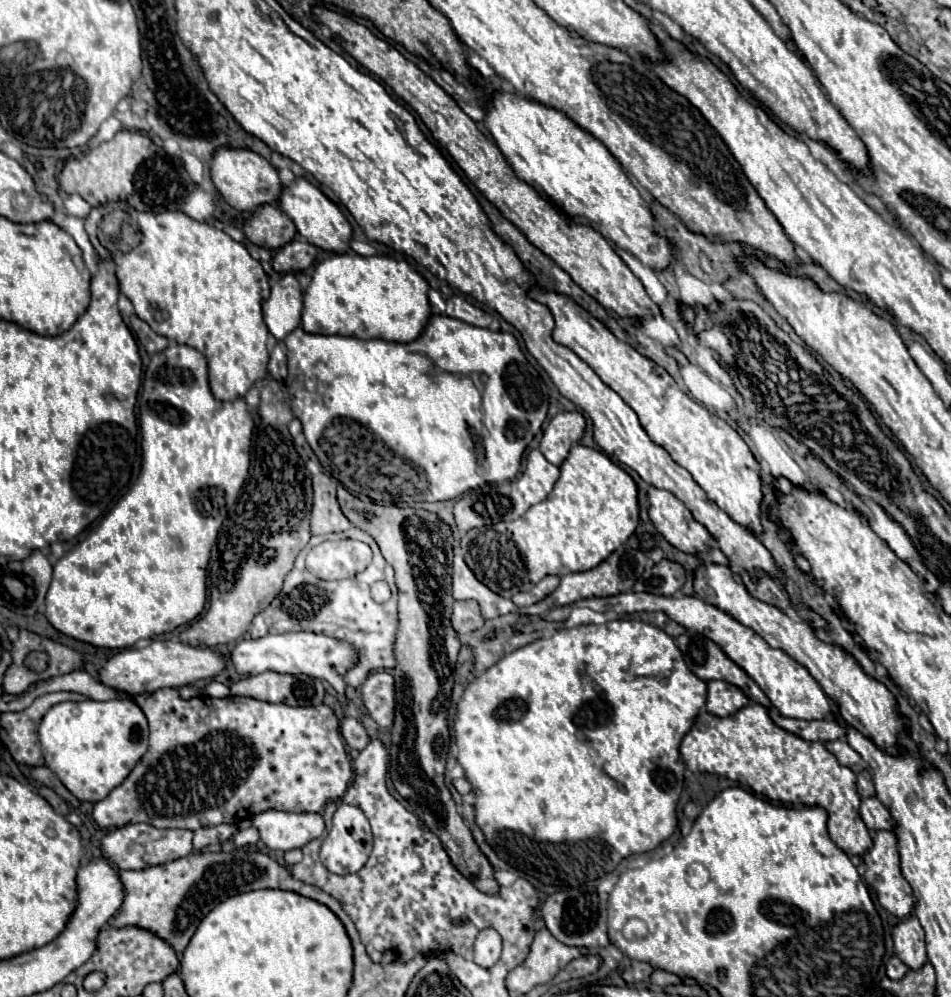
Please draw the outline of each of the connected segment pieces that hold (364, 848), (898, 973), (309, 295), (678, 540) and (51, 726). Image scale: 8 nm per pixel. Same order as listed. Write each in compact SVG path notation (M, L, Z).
M340 804L338 810L334 812L330 834L324 838L320 846L322 864L334 874L352 874L352 872L358 872L366 864L370 850L372 850L372 832L370 832L368 818L362 814L362 810Z
M890 956L888 958L888 962L886 962L886 974L890 978L898 980L898 978L902 978L902 974L906 974L906 970L908 970L908 966L902 964L902 960L898 956Z
M334 254L316 264L304 292L302 328L312 334L412 342L430 318L430 286L404 260L390 256Z
M650 486L648 490L648 516L654 528L682 552L706 552L710 532L694 522L690 510L668 490Z
M114 698L108 702L84 700L84 702L62 702L52 706L38 727L38 739L46 766L62 780L62 784L82 802L98 802L106 794L122 784L130 770L148 750L148 722L144 712L132 698Z

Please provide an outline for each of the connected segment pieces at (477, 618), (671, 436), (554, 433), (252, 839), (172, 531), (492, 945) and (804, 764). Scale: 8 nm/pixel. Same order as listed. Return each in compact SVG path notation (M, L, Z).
M470 600L454 602L454 612L452 612L450 620L452 620L452 628L458 634L470 634L484 626L484 618L478 610L478 604L470 602Z
M534 288L530 296L546 304L554 314L554 340L576 352L602 378L604 384L622 396L622 400L638 414L638 420L648 436L656 444L664 446L674 462L692 474L712 502L716 502L736 524L760 534L760 504L764 498L760 464L740 434L726 420L690 400L672 376L662 370L662 366L610 334L602 322L586 314L586 310L582 310L572 298L556 292L544 292L540 288Z
M560 412L556 414L540 440L540 452L548 462L560 466L568 456L568 450L578 444L586 428L586 420L580 412Z
M246 828L246 830L238 830L234 836L234 846L242 848L248 844L256 844L258 842L258 830L254 828Z
M170 344L166 350L158 352L152 356L150 366L146 368L144 382L142 382L142 396L140 396L140 432L142 432L142 468L140 476L136 478L134 486L118 500L118 504L100 520L100 524L88 532L88 536L76 544L70 552L66 552L56 564L54 564L54 574L52 574L52 584L46 594L46 618L48 622L60 630L66 636L72 636L76 640L102 646L102 648L130 648L136 640L142 638L152 638L162 632L172 632L174 628L194 620L206 602L206 566L210 558L210 548L216 542L218 530L222 526L222 520L226 516L226 500L236 500L238 492L248 476L248 466L250 466L250 436L252 436L252 416L246 408L246 402L242 398L232 400L232 402L218 402L208 386L208 364L206 358L182 344Z
M484 928L474 942L474 962L482 968L490 968L502 952L502 938L494 928Z
M748 704L726 718L702 710L680 744L680 756L688 770L730 778L768 800L826 808L828 834L848 856L860 856L872 846L872 836L858 814L860 796L854 786L856 774L840 766L834 754L820 742L806 742L776 726L768 710L760 704Z

